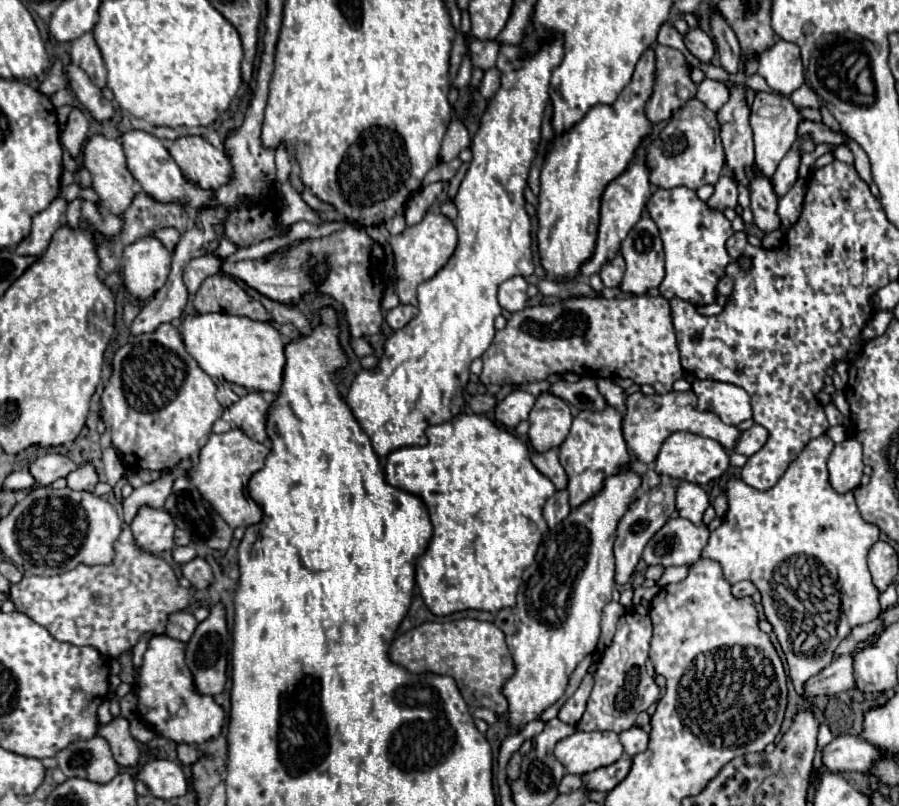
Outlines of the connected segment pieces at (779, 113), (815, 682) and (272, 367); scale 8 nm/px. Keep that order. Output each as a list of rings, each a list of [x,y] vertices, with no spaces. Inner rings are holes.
[[[756,92],[756,98],[752,102],[752,114],[750,124],[754,130],[754,152],[756,152],[756,166],[762,170],[766,178],[772,178],[776,172],[776,166],[786,156],[786,152],[796,142],[796,128],[802,122],[802,116],[798,114],[796,106],[788,96],[772,94],[772,92]]]
[[[852,654],[840,656],[830,666],[826,666],[818,676],[812,676],[804,684],[804,700],[812,699],[815,716],[820,724],[824,723],[823,696],[832,696],[838,692],[846,692],[854,688],[854,672],[852,672]]]
[[[222,312],[186,314],[180,324],[180,336],[186,350],[198,362],[198,366],[212,378],[222,376],[228,382],[252,388],[278,392],[282,384],[284,342],[278,330],[268,322],[250,320],[244,316],[230,316]]]

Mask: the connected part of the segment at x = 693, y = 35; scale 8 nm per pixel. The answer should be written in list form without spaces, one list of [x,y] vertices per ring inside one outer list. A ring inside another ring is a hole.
[[[694,28],[690,30],[688,34],[684,34],[684,42],[688,46],[688,50],[702,62],[710,62],[716,54],[716,48],[714,48],[714,40],[712,36],[708,36],[704,30],[700,28]]]

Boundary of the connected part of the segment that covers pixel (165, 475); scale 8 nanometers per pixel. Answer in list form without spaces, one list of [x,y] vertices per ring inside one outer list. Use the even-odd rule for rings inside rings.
[[[182,460],[174,470],[162,472],[160,480],[140,486],[128,498],[124,498],[124,522],[132,522],[132,518],[136,516],[136,512],[138,512],[138,508],[142,504],[148,504],[152,508],[162,508],[164,506],[164,500],[170,496],[174,478],[180,476],[180,474],[186,474],[186,470],[190,466],[192,466],[190,460]]]

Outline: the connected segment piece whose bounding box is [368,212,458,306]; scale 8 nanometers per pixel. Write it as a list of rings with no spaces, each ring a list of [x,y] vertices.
[[[428,212],[420,224],[406,228],[402,234],[392,236],[384,224],[368,226],[368,235],[378,244],[392,246],[396,256],[396,294],[402,304],[416,304],[416,288],[424,280],[432,278],[454,254],[458,236],[454,224],[440,212]]]

